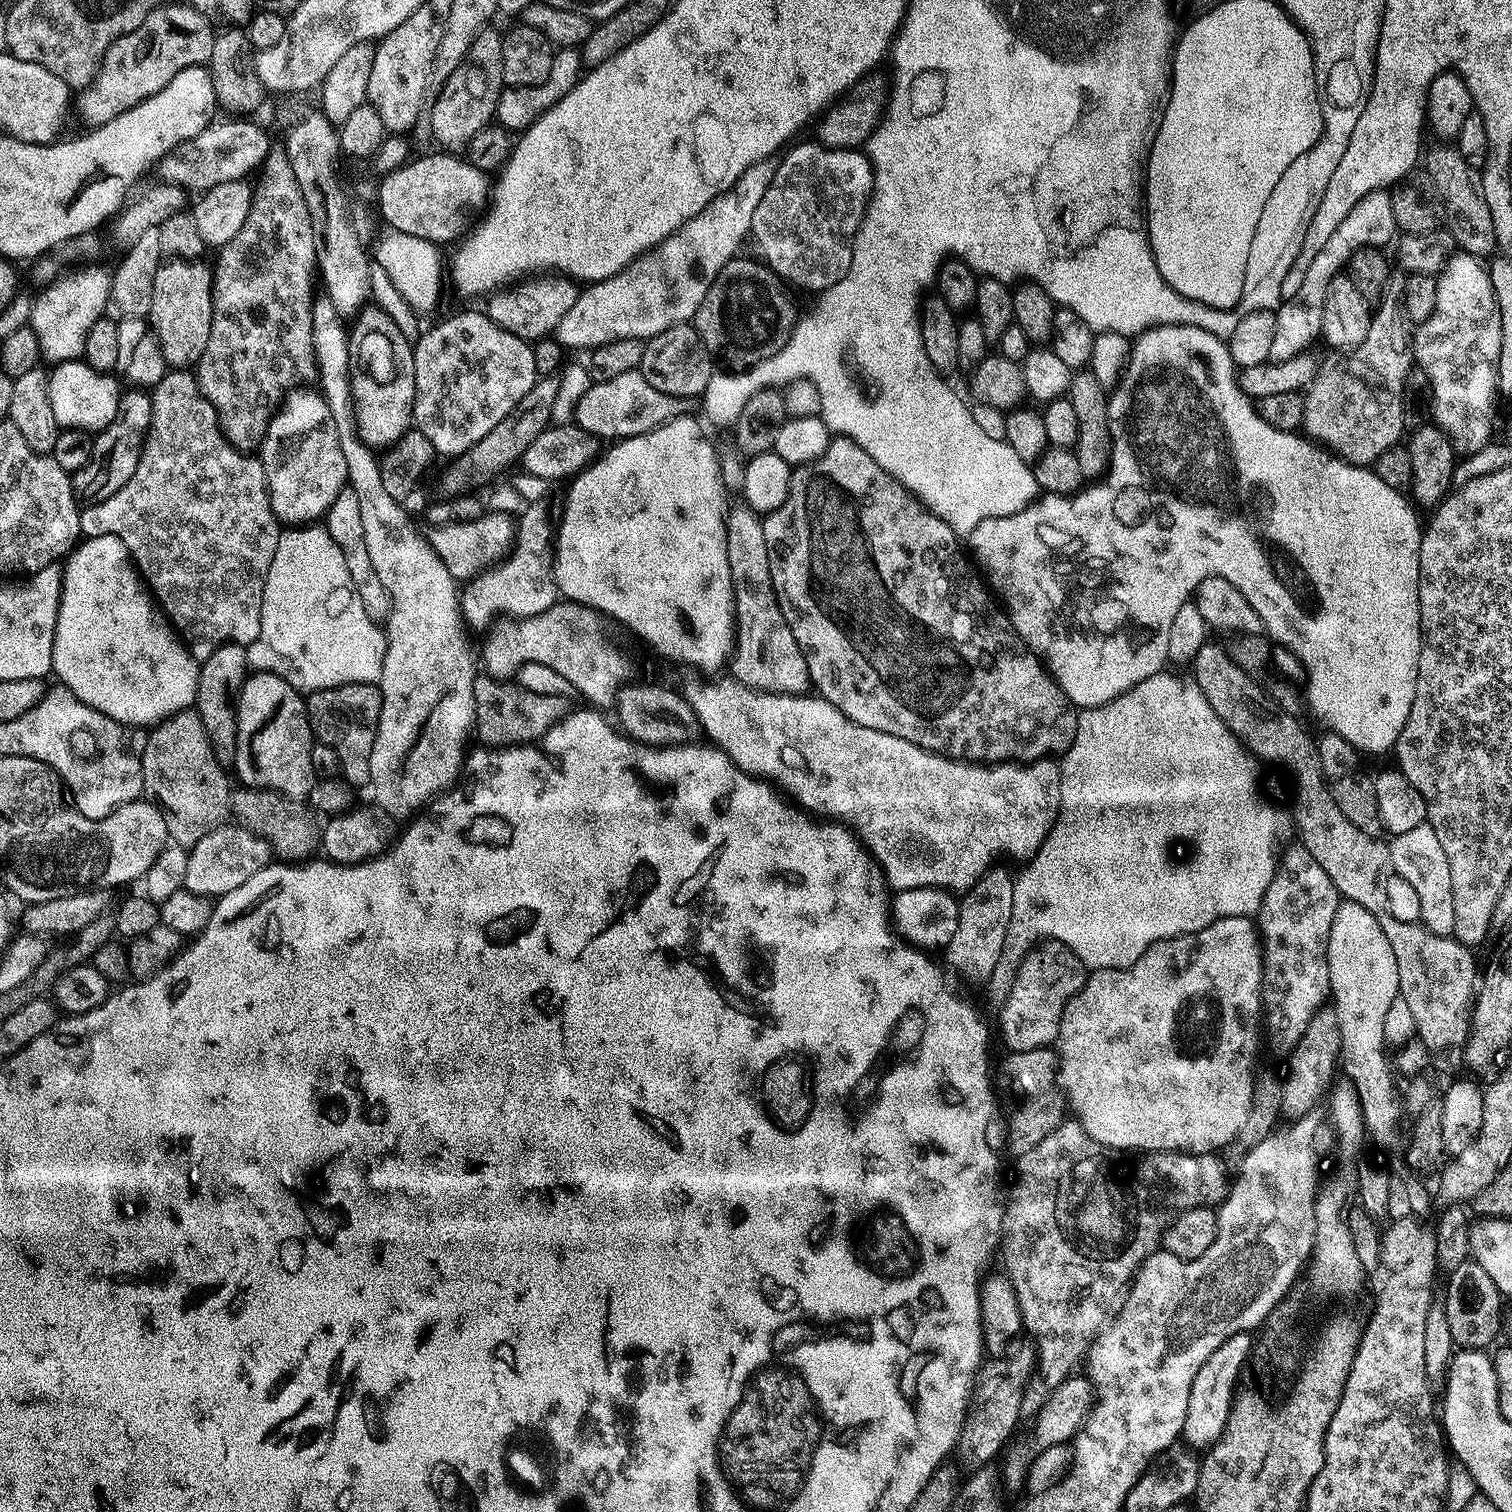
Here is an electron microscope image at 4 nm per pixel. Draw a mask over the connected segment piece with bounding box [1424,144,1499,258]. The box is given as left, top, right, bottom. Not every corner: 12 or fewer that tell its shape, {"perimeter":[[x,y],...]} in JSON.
{"perimeter":[[1437,144],[1425,171],[1460,250],[1485,258],[1499,241],[1480,169]]}

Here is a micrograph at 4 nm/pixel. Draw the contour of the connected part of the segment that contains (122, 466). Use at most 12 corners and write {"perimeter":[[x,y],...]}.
{"perimeter":[[125,391],[71,473],[87,506],[122,490],[152,422],[147,391]]}

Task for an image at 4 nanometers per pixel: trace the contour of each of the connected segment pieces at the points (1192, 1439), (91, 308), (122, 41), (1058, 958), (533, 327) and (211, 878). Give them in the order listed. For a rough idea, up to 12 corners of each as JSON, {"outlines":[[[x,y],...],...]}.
{"outlines":[[[1231,1336],[1190,1386],[1182,1440],[1213,1448],[1226,1430],[1240,1371],[1253,1355]],[[69,271],[31,301],[30,327],[49,365],[84,355],[112,277]],[[161,3],[104,52],[76,112],[99,126],[207,65],[217,33]],[[1045,939],[999,1009],[1014,1052],[1055,1045],[1083,962]],[[542,275],[497,291],[487,316],[535,342],[574,306],[578,284]],[[216,828],[189,849],[185,887],[218,898],[272,860],[247,828]]]}

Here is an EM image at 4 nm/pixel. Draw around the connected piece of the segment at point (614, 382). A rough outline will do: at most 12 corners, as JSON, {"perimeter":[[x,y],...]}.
{"perimeter":[[636,369],[591,383],[577,427],[599,439],[649,432],[689,401]]}

